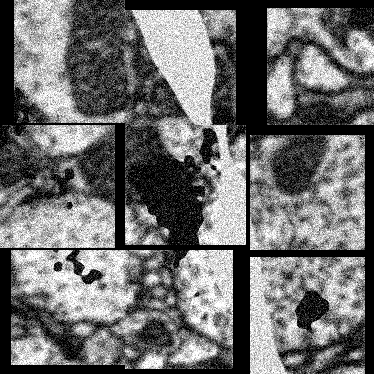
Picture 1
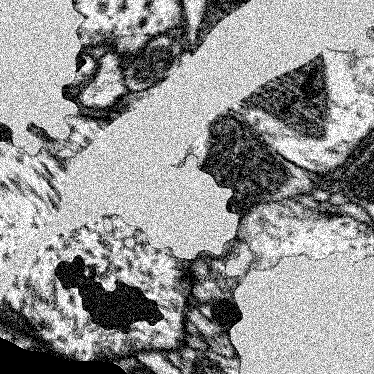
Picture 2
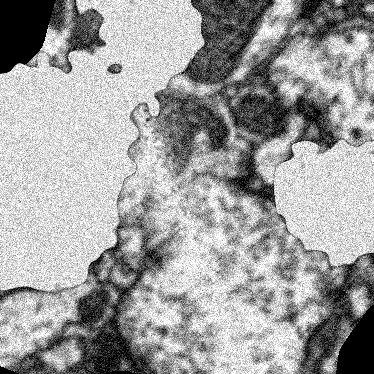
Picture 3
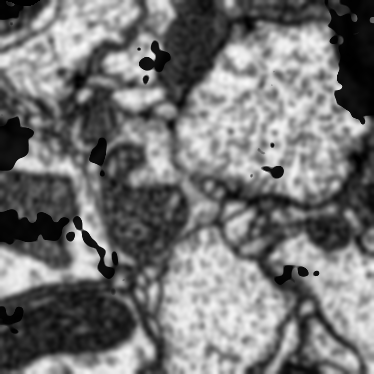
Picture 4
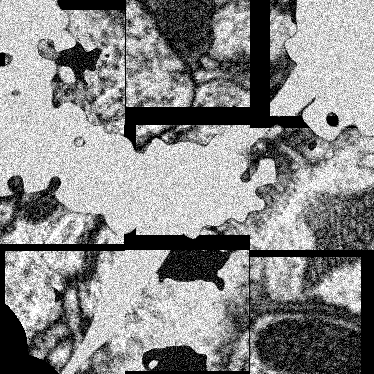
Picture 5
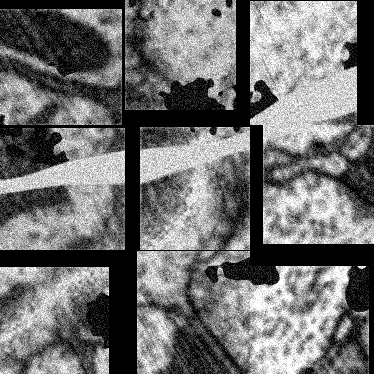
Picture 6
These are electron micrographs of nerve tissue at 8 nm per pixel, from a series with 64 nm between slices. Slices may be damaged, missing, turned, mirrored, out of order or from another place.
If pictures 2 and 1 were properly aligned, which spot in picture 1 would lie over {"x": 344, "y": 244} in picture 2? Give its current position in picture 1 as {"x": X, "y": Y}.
{"x": 31, "y": 227}

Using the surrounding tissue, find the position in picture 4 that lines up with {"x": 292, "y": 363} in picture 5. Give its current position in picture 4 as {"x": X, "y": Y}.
{"x": 99, "y": 338}

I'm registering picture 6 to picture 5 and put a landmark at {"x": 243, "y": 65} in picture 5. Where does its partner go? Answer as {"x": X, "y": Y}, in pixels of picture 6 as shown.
{"x": 141, "y": 311}

